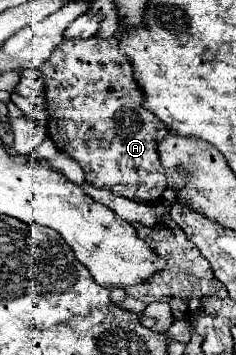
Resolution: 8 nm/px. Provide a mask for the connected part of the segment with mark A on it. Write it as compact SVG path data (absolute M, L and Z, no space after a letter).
M90 38L90 40L68 40L68 42L62 42L58 46L58 50L46 60L46 64L42 64L42 74L44 74L44 86L46 86L46 110L48 110L48 134L52 138L52 142L56 144L56 148L70 156L72 160L76 160L84 174L86 174L86 182L94 188L100 188L100 190L110 190L112 194L120 194L124 198L130 198L134 202L144 202L144 204L160 204L160 198L166 190L166 178L162 174L162 164L160 164L160 158L158 158L158 140L160 138L166 138L170 132L168 128L158 122L158 118L154 118L154 114L146 112L146 108L142 106L142 92L138 88L138 84L134 82L132 78L132 70L130 70L130 64L126 62L126 58L122 58L114 38Z

